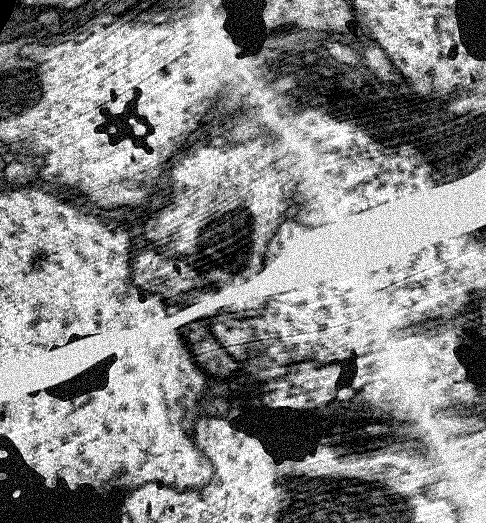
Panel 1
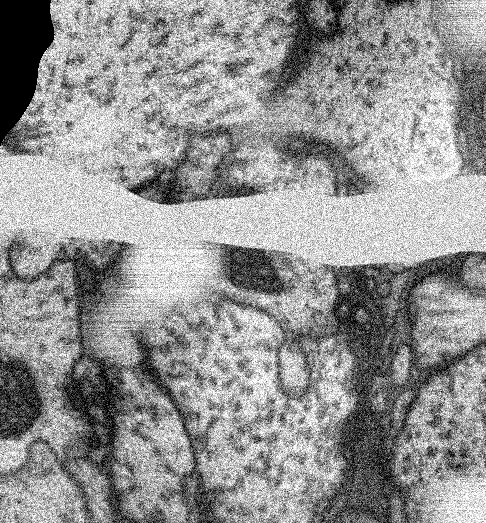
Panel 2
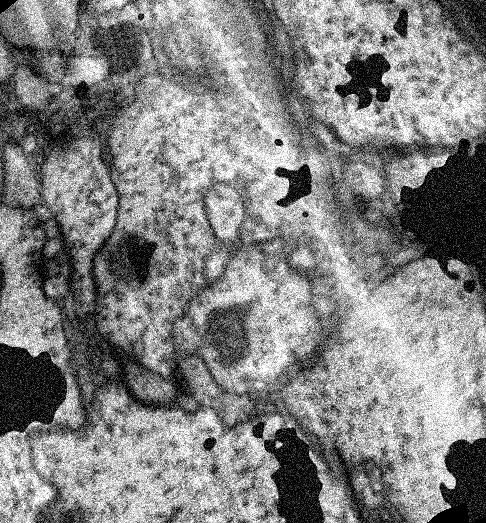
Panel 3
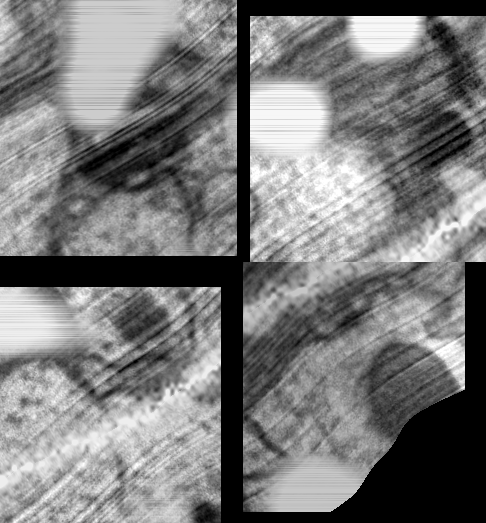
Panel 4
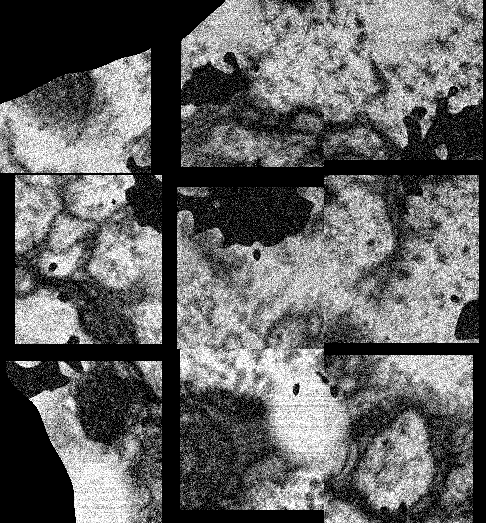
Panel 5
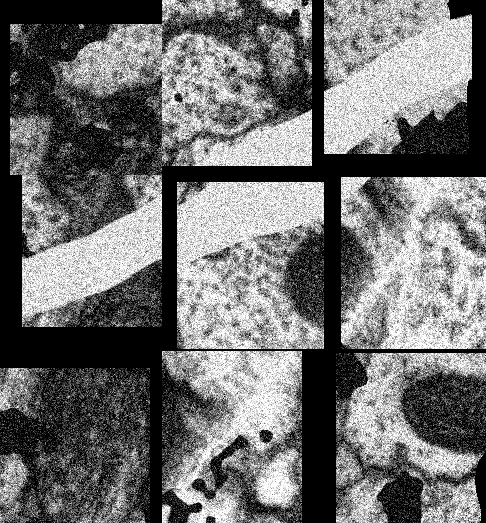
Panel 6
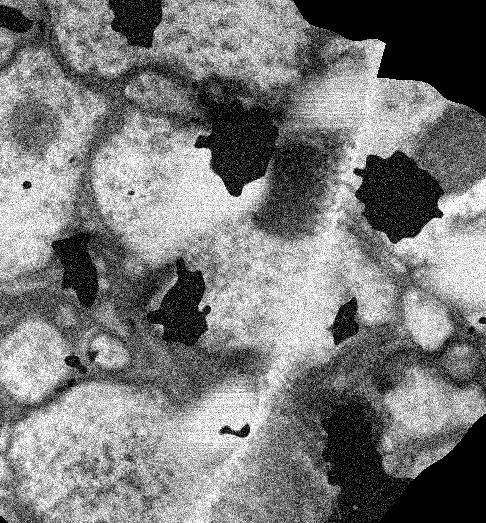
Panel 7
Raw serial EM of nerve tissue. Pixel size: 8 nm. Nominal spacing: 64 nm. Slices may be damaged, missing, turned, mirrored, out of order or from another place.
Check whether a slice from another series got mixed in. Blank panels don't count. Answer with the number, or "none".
none

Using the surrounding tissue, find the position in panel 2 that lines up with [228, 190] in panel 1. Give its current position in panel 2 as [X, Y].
[295, 272]

